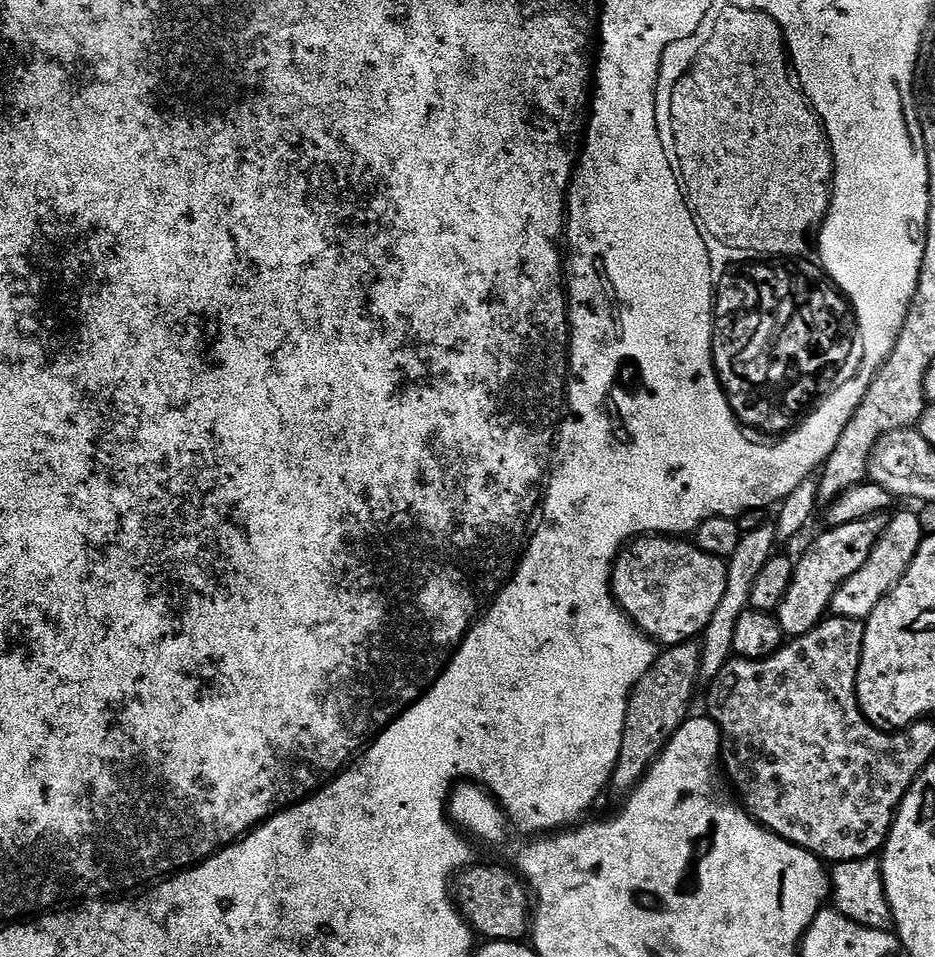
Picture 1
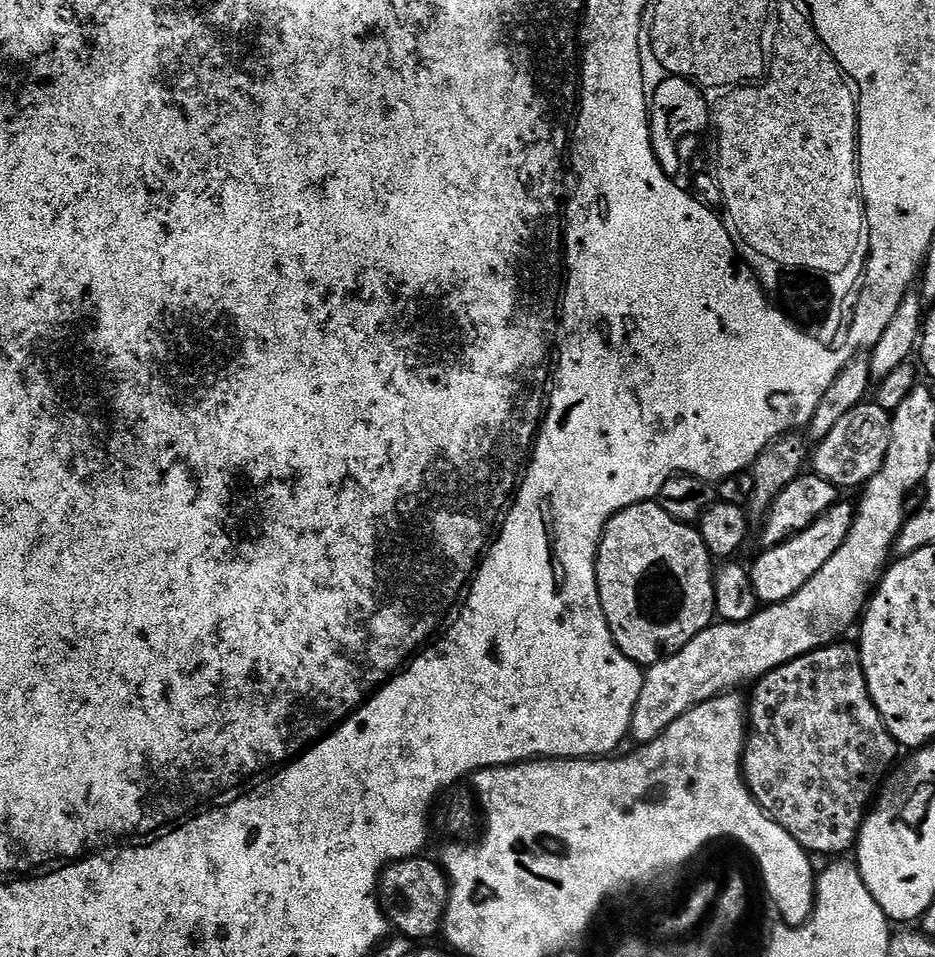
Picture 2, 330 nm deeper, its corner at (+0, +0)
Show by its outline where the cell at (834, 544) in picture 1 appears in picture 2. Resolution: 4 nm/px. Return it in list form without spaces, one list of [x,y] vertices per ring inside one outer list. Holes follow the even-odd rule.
[[[837,502],[826,514],[822,514],[806,530],[802,530],[797,536],[791,536],[778,546],[765,548],[759,554],[753,564],[750,564],[754,590],[758,594],[761,605],[777,604],[802,590],[830,558],[834,558],[834,553],[838,551],[838,546],[846,542],[846,534],[850,534],[850,526],[856,517],[855,507],[850,503]]]

